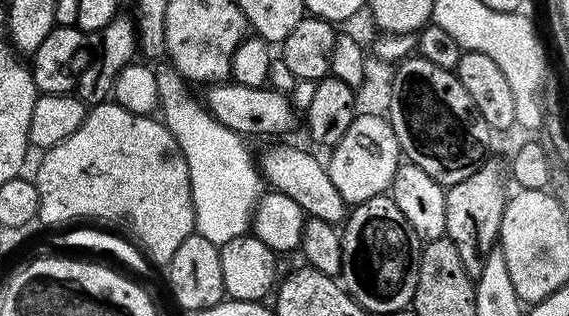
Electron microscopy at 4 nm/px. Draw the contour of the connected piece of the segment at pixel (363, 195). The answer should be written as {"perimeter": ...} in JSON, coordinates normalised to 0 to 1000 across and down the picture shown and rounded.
{"perimeter":[[[638,351],[626,361],[620,386],[613,386],[613,411],[606,411],[599,449],[580,472],[576,494],[582,497],[573,500],[571,522],[578,566],[612,652],[675,617],[685,598],[705,516],[698,424],[691,424],[678,364],[657,367]]]}

